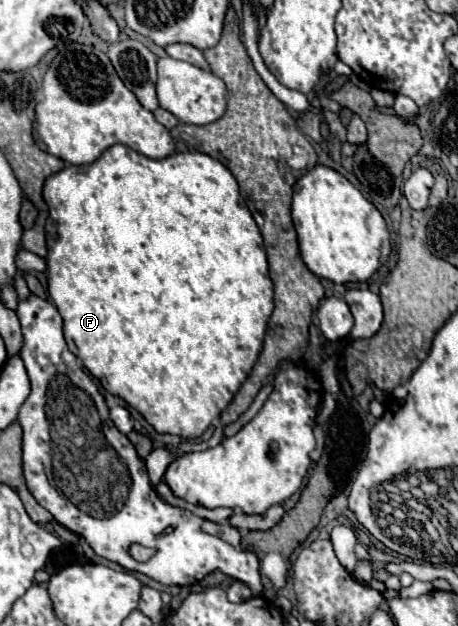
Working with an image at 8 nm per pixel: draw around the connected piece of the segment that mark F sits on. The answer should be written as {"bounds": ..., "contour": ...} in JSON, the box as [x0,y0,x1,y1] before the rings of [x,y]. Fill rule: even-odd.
{"bounds":[43,145,273,439],"contour":[[[113,145],[89,167],[65,167],[51,175],[45,181],[43,197],[49,205],[47,229],[51,227],[47,231],[47,243],[51,241],[47,253],[47,291],[63,317],[69,349],[83,361],[91,375],[99,379],[105,391],[121,397],[129,407],[137,409],[157,433],[171,433],[183,439],[201,437],[209,429],[211,421],[233,401],[241,383],[251,373],[263,347],[267,321],[273,311],[273,283],[269,277],[263,239],[251,211],[239,195],[239,185],[233,173],[205,153],[173,153],[165,159],[149,159],[127,145]]]}

